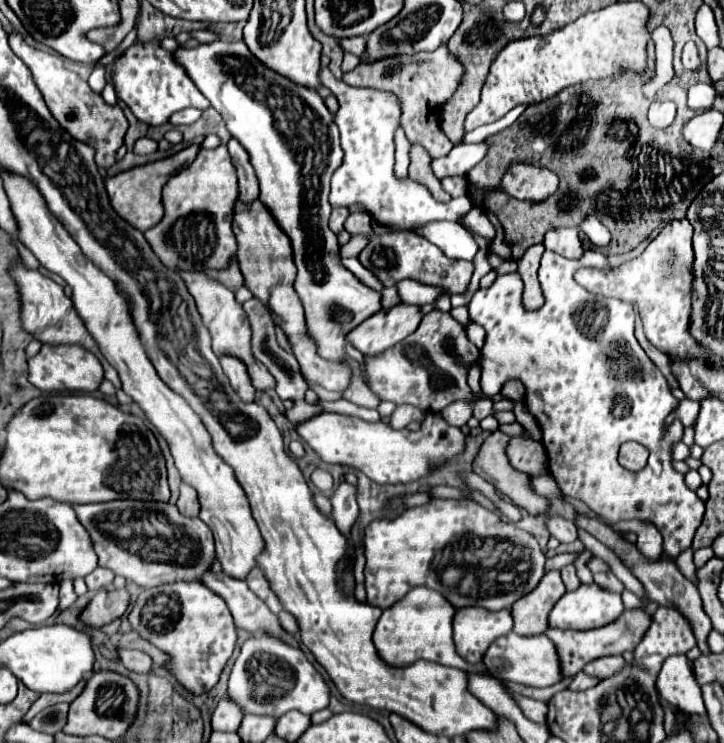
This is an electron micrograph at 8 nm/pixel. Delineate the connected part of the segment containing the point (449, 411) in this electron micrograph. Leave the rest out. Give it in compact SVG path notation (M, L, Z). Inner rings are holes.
M454 402L454 404L446 406L440 414L442 414L442 418L448 424L460 428L460 426L464 426L470 420L470 416L472 416L472 404L470 402Z

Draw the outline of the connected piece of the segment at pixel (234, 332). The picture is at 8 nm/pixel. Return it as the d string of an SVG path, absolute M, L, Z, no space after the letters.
M178 272L178 274L182 276L182 280L186 282L188 292L196 300L196 306L198 306L198 312L200 312L200 316L204 320L204 326L208 328L208 332L212 336L212 348L214 348L214 352L218 356L220 354L232 354L232 356L240 358L248 366L248 374L252 378L252 384L258 390L268 390L270 384L276 384L274 376L252 354L252 348L250 348L250 334L252 334L250 322L248 322L246 312L242 310L242 306L236 302L234 292L230 292L224 284L216 282L214 278L206 276L204 272Z

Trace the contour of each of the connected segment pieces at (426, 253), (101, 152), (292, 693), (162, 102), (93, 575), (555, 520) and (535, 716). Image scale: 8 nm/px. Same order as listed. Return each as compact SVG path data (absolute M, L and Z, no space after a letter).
M354 212L346 220L346 230L348 232L366 232L370 234L370 244L358 254L358 260L364 268L374 272L378 280L384 286L392 286L394 282L402 278L414 278L422 280L424 284L436 284L448 288L452 294L460 294L466 290L472 272L474 272L474 262L466 260L450 260L444 252L440 252L438 246L430 244L426 238L414 234L414 232L398 232L398 234L386 234L386 236L374 236L370 228L370 216L366 212Z
M18 32L10 34L10 46L14 54L30 68L36 86L40 88L46 106L50 108L52 116L60 122L60 126L74 136L76 140L82 140L86 144L92 144L96 148L96 164L98 166L112 166L116 162L116 150L122 146L128 120L124 118L120 106L110 106L104 102L100 94L96 94L78 74L64 68L64 58L58 54L40 52L32 46L28 46Z
M258 634L244 642L230 674L228 696L242 704L246 714L266 714L278 718L290 710L314 714L330 702L330 690L320 672L308 662L300 648L270 634Z
M160 40L132 44L114 62L112 82L118 102L124 102L132 110L132 114L148 126L162 126L170 120L170 114L190 106L200 110L210 106L210 102L202 96L202 92L192 84L186 70L174 62L174 54L160 46Z
M96 568L96 570L90 572L84 580L86 580L88 590L100 590L102 586L112 584L112 580L114 580L114 572L110 572L110 570L106 570L106 568Z
M550 516L550 518L546 520L546 528L548 528L548 532L550 532L554 538L558 538L560 542L574 542L574 540L578 538L574 522L570 522L570 520L562 518L562 516Z
M514 692L514 700L518 700L518 708L522 708L522 712L526 712L526 716L530 716L530 720L534 720L536 724L546 724L546 712L548 712L546 702L532 700L532 698L526 698L516 692Z

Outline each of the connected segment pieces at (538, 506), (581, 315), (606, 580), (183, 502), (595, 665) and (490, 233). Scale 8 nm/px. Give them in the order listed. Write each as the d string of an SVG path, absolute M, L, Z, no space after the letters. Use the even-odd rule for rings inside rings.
M500 430L492 432L492 434L484 440L484 444L482 444L478 456L474 458L472 470L474 470L478 476L482 476L486 482L494 484L496 490L500 490L502 494L510 496L518 506L526 508L530 514L544 514L544 512L548 510L548 502L546 502L544 496L538 496L538 494L530 488L530 476L528 476L528 474L524 474L524 472L520 472L520 470L516 470L516 468L510 466L510 460L508 460L508 454L506 454L506 444L508 444L508 442L510 442L510 436L502 434Z
M576 228L550 230L544 238L544 246L546 252L542 256L538 280L546 304L540 310L530 312L522 308L518 272L498 276L490 288L478 290L468 306L470 320L486 330L480 360L482 396L492 398L492 394L498 394L502 384L510 378L522 380L526 388L524 404L528 412L538 420L538 426L542 426L542 446L548 454L548 470L554 476L562 494L582 500L590 510L594 510L600 518L612 524L632 518L650 520L664 536L664 556L676 558L684 548L692 544L692 536L700 526L704 514L704 502L696 496L696 492L688 490L688 486L684 484L684 474L676 472L672 466L672 448L676 442L682 440L684 434L682 422L674 420L674 424L664 434L664 418L672 414L680 400L674 398L666 378L634 338L632 304L616 298L594 296L576 284L574 272L580 266L608 268L606 256L598 250L584 250ZM628 440L640 442L650 452L648 464L638 472L630 472L618 464L618 448Z
M602 572L602 574L594 574L594 582L596 584L602 584L602 588L606 588L608 592L622 592L624 586L622 582L612 574L612 572Z
M188 484L180 486L180 498L178 498L178 508L184 516L198 516L200 512L200 504L198 504L198 496L196 490L192 490Z
M608 656L608 658L598 658L590 664L586 664L584 672L588 676L596 676L598 680L606 680L606 676L614 676L614 672L620 672L626 666L622 656Z
M474 206L464 217L463 223L475 234L482 234L490 240L494 238L494 226L481 208Z

